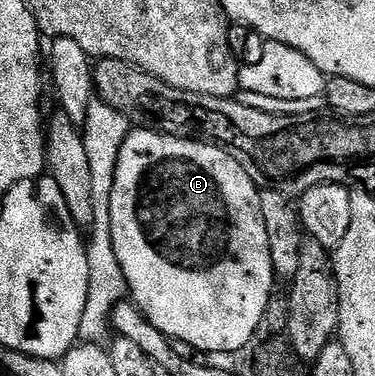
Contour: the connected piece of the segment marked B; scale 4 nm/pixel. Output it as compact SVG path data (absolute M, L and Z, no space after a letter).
M144 127L134 128L131 132L125 136L125 142L123 147L119 151L119 159L117 160L117 166L113 172L113 186L111 187L111 195L109 196L109 214L111 215L111 239L115 243L115 255L119 259L119 263L123 267L123 275L127 279L129 284L128 296L131 298L136 308L140 310L142 316L146 320L150 321L155 328L161 333L165 334L167 338L172 339L174 342L190 345L194 351L198 354L206 355L211 352L235 352L243 348L244 345L248 344L250 340L256 338L257 329L261 326L261 320L263 319L263 311L267 311L267 303L269 297L275 292L275 278L273 276L273 264L271 263L271 247L269 246L269 240L267 239L267 227L263 227L263 219L261 218L261 212L257 206L257 198L259 196L259 190L253 181L247 175L247 171L243 171L241 164L230 155L226 149L221 148L216 143L210 143L208 140L200 139L201 141L188 141L188 136L185 135L174 135L172 133L162 133L157 129L146 129Z

